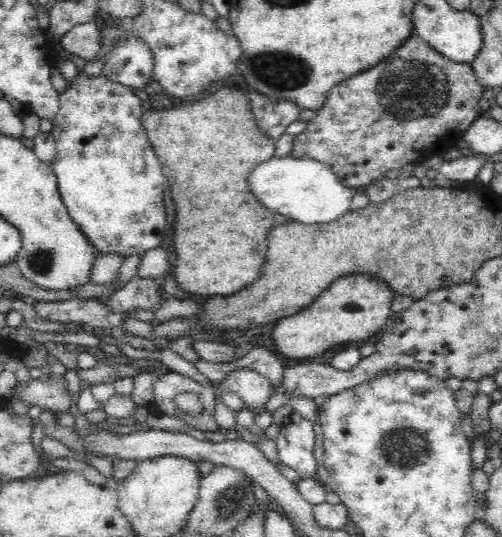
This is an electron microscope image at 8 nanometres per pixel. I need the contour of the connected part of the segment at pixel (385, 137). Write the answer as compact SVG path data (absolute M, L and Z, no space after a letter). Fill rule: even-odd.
M412 35L400 49L390 53L376 67L332 86L317 115L307 121L302 133L294 136L289 155L320 161L336 174L342 184L358 190L378 177L385 177L392 169L400 170L408 163L419 165L457 148L466 129L481 115L478 101L482 97L483 87L476 80L471 64L449 60L422 38Z

